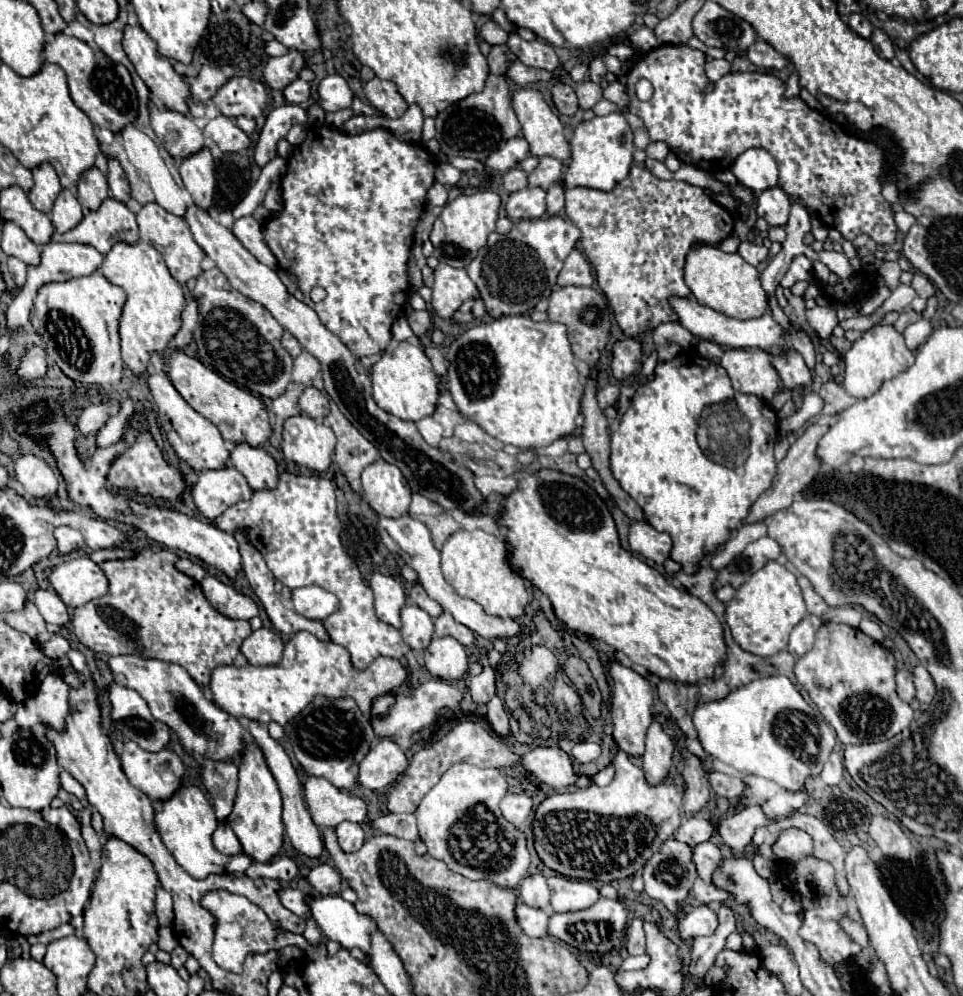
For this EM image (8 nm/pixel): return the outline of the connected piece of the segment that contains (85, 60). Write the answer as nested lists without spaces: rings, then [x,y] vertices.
[[[59,32],[53,42],[45,44],[45,60],[61,66],[67,74],[69,90],[73,102],[91,118],[91,122],[99,128],[107,128],[113,134],[121,132],[129,122],[137,120],[139,114],[139,100],[131,80],[129,70],[123,64],[109,62],[105,58],[95,58],[93,48],[85,42]]]

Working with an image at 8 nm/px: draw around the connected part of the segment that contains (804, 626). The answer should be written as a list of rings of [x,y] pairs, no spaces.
[[[807,616],[807,618],[803,618],[793,628],[793,632],[789,634],[789,652],[795,654],[795,656],[803,656],[805,652],[809,652],[813,642],[815,642],[815,632],[821,628],[821,624],[823,624],[823,620],[819,616]]]

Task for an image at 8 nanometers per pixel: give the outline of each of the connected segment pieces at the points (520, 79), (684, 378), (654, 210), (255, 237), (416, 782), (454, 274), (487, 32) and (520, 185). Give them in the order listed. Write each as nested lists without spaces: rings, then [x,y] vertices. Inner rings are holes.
[[[519,60],[513,63],[517,64],[512,64],[508,68],[506,75],[511,78],[518,87],[524,87],[536,81],[548,81],[553,76],[544,69],[531,68],[520,64],[522,62]]]
[[[683,352],[683,354],[679,354],[677,358],[659,364],[659,366],[655,368],[655,378],[649,380],[645,386],[639,386],[639,388],[637,388],[635,400],[633,400],[633,404],[629,406],[629,410],[623,414],[621,424],[619,424],[619,430],[611,436],[611,470],[613,470],[613,476],[619,480],[621,488],[643,508],[643,514],[645,514],[647,522],[649,522],[655,530],[667,532],[667,534],[673,538],[673,550],[671,550],[671,554],[669,554],[671,560],[679,562],[683,572],[693,574],[693,572],[699,570],[701,560],[703,560],[705,556],[715,554],[715,552],[729,540],[729,536],[733,534],[733,530],[737,530],[739,522],[747,518],[751,504],[771,486],[771,482],[773,482],[773,478],[775,478],[775,472],[777,472],[777,464],[775,464],[775,458],[773,458],[773,446],[775,446],[777,438],[779,438],[779,434],[777,434],[777,414],[775,414],[763,400],[759,400],[757,396],[747,396],[747,394],[741,394],[741,392],[733,390],[727,372],[725,372],[717,362],[705,360],[705,358],[701,358],[699,354],[695,354],[695,352]],[[703,414],[717,414],[717,430],[729,430],[729,444],[725,442],[725,438],[717,438],[717,440],[715,440],[715,436],[713,436],[713,440],[711,440],[709,430],[715,430],[715,424],[713,424],[713,420],[709,420],[709,416],[705,416],[707,420],[701,422]],[[701,424],[703,424],[703,446],[707,446],[707,448],[699,446],[699,442],[697,442],[697,428],[699,428]]]
[[[637,164],[631,166],[629,176],[627,176],[623,182],[619,182],[619,184],[615,186],[615,190],[611,190],[611,192],[591,190],[591,188],[571,188],[571,190],[565,190],[565,210],[567,210],[569,220],[581,230],[581,248],[583,248],[585,256],[589,258],[589,262],[591,262],[593,268],[595,268],[597,284],[599,284],[599,288],[603,290],[603,294],[607,296],[607,300],[609,300],[609,304],[611,304],[611,308],[613,308],[613,314],[615,314],[615,320],[617,320],[619,328],[625,332],[625,340],[613,344],[613,358],[611,358],[611,372],[613,372],[613,378],[615,378],[615,380],[625,380],[625,378],[633,376],[633,374],[641,368],[641,342],[639,342],[633,334],[651,332],[651,330],[657,328],[661,322],[677,322],[679,318],[677,318],[677,314],[673,314],[673,308],[671,308],[671,304],[669,304],[669,298],[671,298],[671,296],[681,296],[681,298],[689,298],[689,296],[691,296],[691,290],[687,288],[687,284],[685,284],[685,280],[683,280],[685,256],[689,254],[691,246],[695,246],[695,244],[719,244],[719,242],[723,242],[723,240],[733,232],[733,218],[731,218],[731,214],[729,214],[721,204],[717,204],[715,200],[711,200],[711,198],[705,194],[703,188],[691,186],[691,184],[679,182],[679,180],[659,180],[659,178],[655,178],[647,168],[637,166]]]
[[[245,216],[235,220],[231,232],[237,236],[237,240],[263,264],[267,264],[271,270],[277,270],[277,260],[273,256],[273,252],[269,250],[269,246],[263,240],[263,232],[261,232],[261,224],[253,218],[253,216]]]
[[[463,718],[441,740],[437,740],[435,744],[431,744],[429,748],[423,748],[421,752],[417,752],[413,756],[413,760],[409,762],[409,768],[405,770],[405,774],[401,776],[401,780],[389,794],[389,802],[387,802],[389,812],[415,812],[421,798],[429,792],[429,788],[433,788],[437,784],[437,780],[441,778],[441,774],[457,762],[469,762],[469,764],[481,766],[481,768],[489,768],[489,766],[505,768],[505,766],[517,764],[519,758],[515,754],[511,754],[509,748],[497,736],[489,734],[479,722],[471,722],[471,720]]]
[[[439,264],[435,268],[433,308],[441,318],[451,318],[453,312],[467,298],[477,298],[477,296],[479,296],[477,286],[463,268],[453,268],[447,264]]]
[[[489,19],[481,27],[481,36],[490,45],[506,44],[509,35],[498,24]]]
[[[521,168],[507,170],[503,174],[503,186],[505,186],[507,192],[517,192],[517,190],[527,188],[527,172],[521,170]]]

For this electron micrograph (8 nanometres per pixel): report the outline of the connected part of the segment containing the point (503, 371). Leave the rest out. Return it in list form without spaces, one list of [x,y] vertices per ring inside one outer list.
[[[529,314],[503,316],[497,320],[475,324],[455,338],[449,346],[447,388],[459,412],[481,426],[487,434],[503,444],[519,448],[543,448],[551,442],[569,436],[575,430],[575,418],[583,396],[583,384],[575,368],[567,328],[555,322],[533,322]]]

